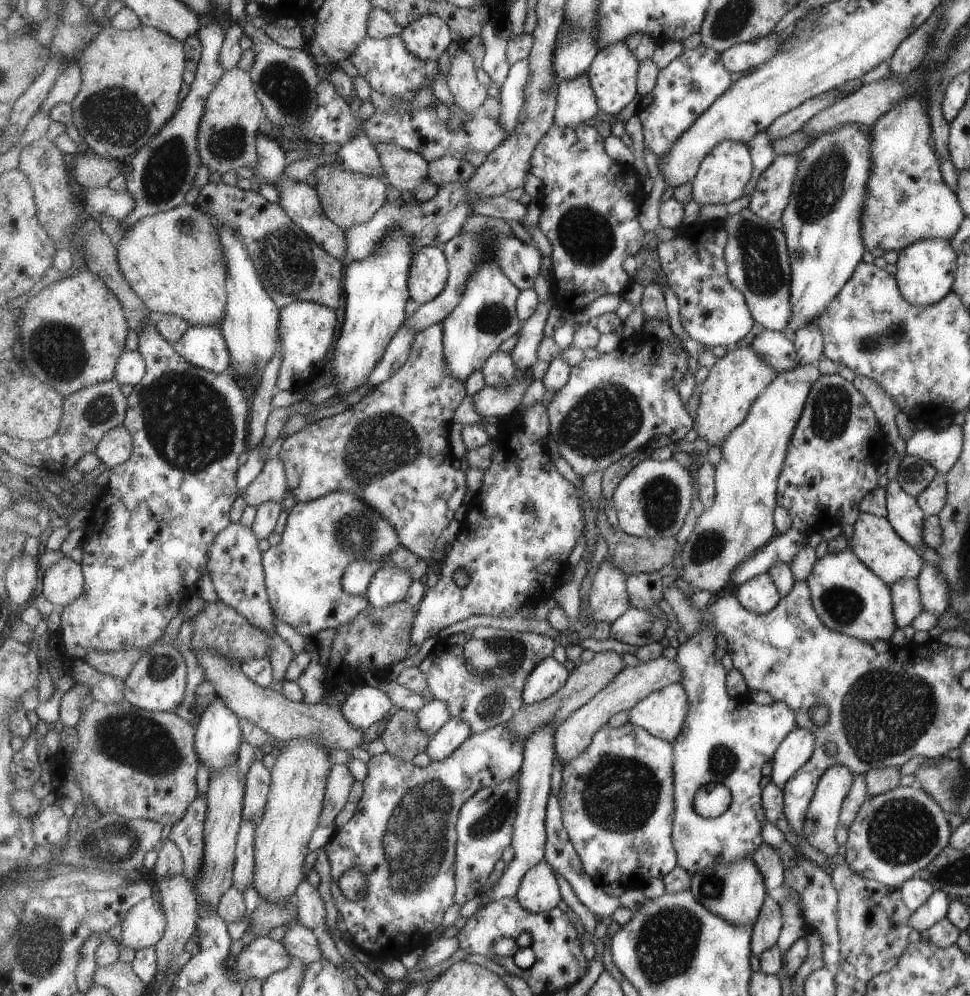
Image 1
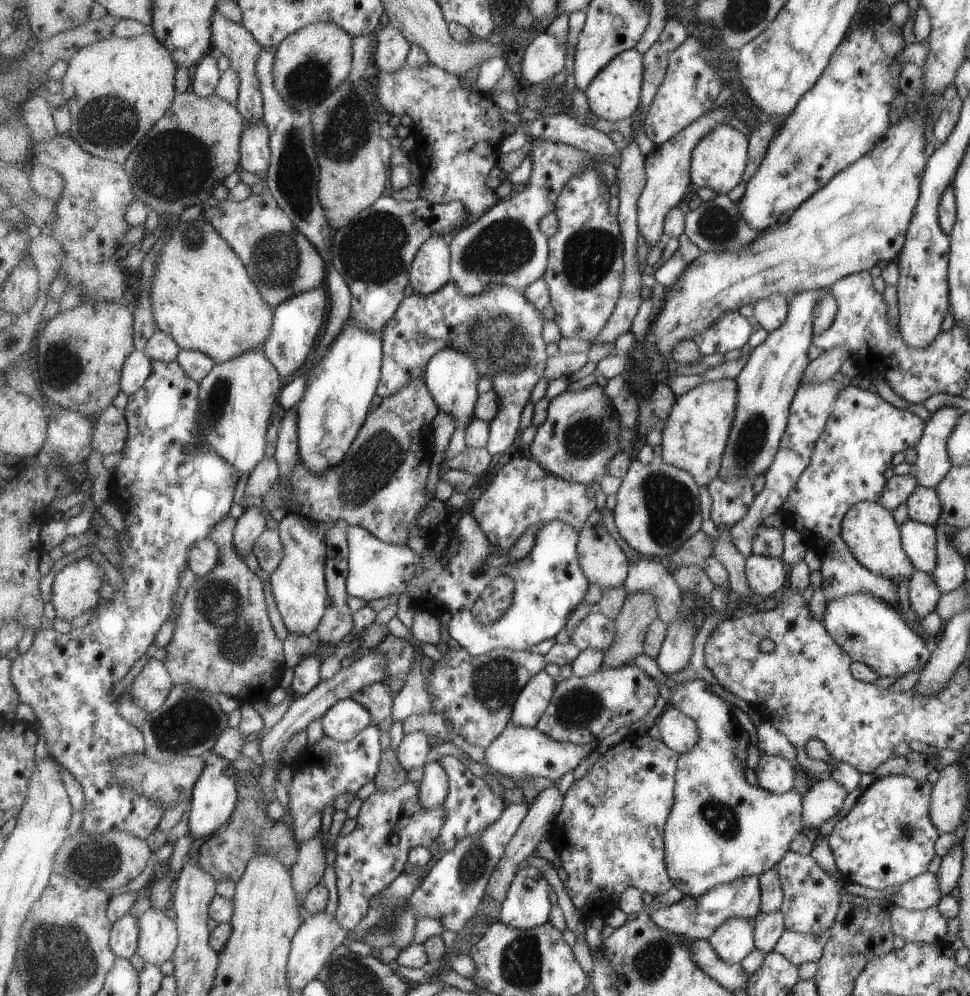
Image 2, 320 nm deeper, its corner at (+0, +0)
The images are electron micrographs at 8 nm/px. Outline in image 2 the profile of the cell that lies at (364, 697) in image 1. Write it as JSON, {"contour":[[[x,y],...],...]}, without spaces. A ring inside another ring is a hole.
{"contour":[[[349,698],[335,704],[322,717],[322,728],[327,737],[348,742],[372,725],[372,718],[372,710]]]}

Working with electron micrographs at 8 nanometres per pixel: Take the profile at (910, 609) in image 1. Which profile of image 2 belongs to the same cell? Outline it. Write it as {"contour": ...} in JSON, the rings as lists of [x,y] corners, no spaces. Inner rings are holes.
{"contour":[[[915,571],[912,574],[907,584],[907,600],[920,620],[935,611],[940,597],[942,594],[930,574],[922,571]]]}

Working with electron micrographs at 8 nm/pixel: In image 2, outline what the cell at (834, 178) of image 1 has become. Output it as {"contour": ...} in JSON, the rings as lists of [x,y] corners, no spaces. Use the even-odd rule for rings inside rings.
{"contour":[[[811,288],[795,292],[787,302],[787,317],[783,320],[783,325],[771,332],[765,342],[751,350],[746,365],[737,377],[737,416],[720,472],[725,482],[763,475],[775,461],[777,442],[781,441],[789,420],[790,404],[797,393],[803,370],[806,370],[809,362],[806,355],[811,338],[814,337],[815,306],[819,304],[819,298],[825,291],[825,288]]]}

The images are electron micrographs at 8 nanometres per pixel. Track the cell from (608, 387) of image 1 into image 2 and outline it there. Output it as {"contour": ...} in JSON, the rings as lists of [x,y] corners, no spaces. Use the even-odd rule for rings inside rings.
{"contour":[[[599,379],[576,391],[565,391],[553,399],[549,406],[548,418],[539,427],[536,438],[529,446],[529,453],[545,471],[569,482],[590,485],[598,478],[605,476],[609,462],[619,454],[620,416],[617,414],[612,400],[605,395],[604,387],[598,385]]]}

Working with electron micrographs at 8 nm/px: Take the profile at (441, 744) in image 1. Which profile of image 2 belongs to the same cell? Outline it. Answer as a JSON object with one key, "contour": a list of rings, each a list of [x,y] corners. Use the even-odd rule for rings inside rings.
{"contour":[[[441,760],[424,765],[425,775],[420,783],[419,798],[423,808],[439,808],[450,794],[450,779]]]}

